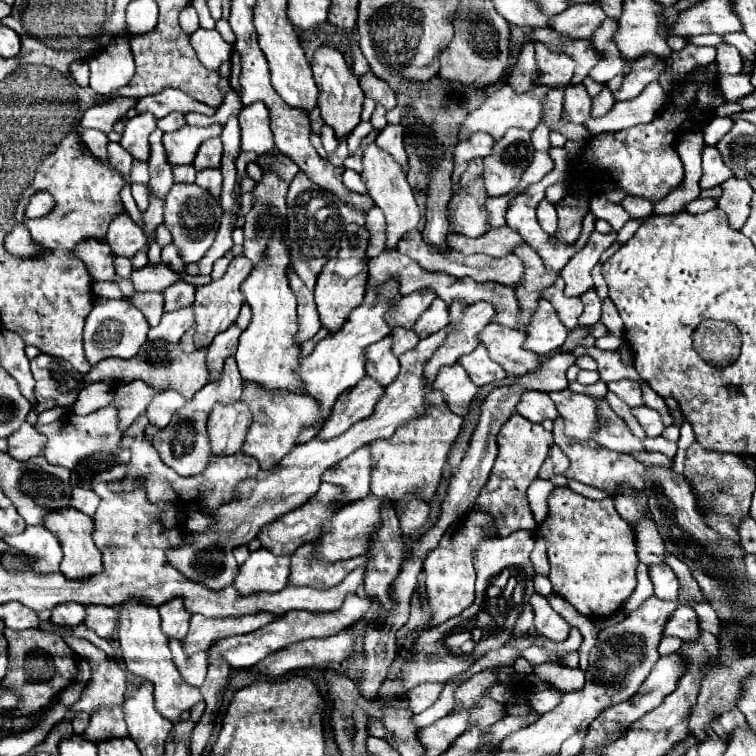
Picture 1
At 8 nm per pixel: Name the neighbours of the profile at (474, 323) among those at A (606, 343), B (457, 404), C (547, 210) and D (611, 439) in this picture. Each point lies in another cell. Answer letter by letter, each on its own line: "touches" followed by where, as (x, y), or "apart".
A: apart
B: touches (441, 367)
C: apart
D: apart

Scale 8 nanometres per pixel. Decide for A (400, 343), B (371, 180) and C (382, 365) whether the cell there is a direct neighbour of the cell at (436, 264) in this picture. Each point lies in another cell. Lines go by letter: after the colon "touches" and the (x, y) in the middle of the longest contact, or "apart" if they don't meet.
A: apart
B: touches (403, 235)
C: apart

